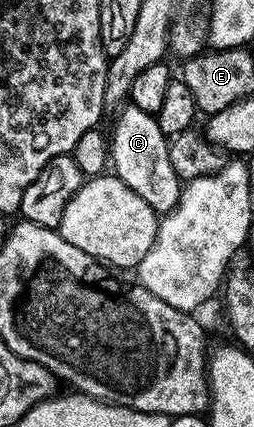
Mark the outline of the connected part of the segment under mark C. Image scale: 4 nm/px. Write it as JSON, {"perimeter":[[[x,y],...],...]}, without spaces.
{"perimeter":[[[127,104],[114,115],[115,127],[109,130],[109,162],[114,177],[123,181],[149,208],[162,216],[179,202],[181,179],[173,172],[173,160],[169,160],[169,138],[161,132],[154,114],[141,112],[141,108]]]}

